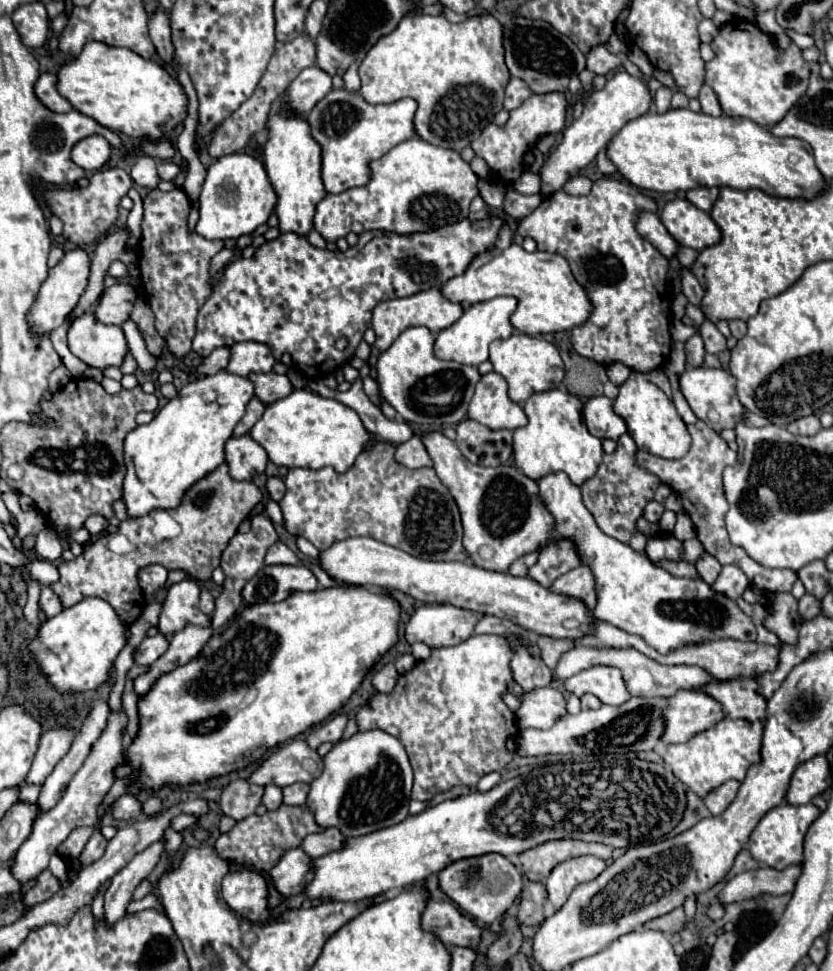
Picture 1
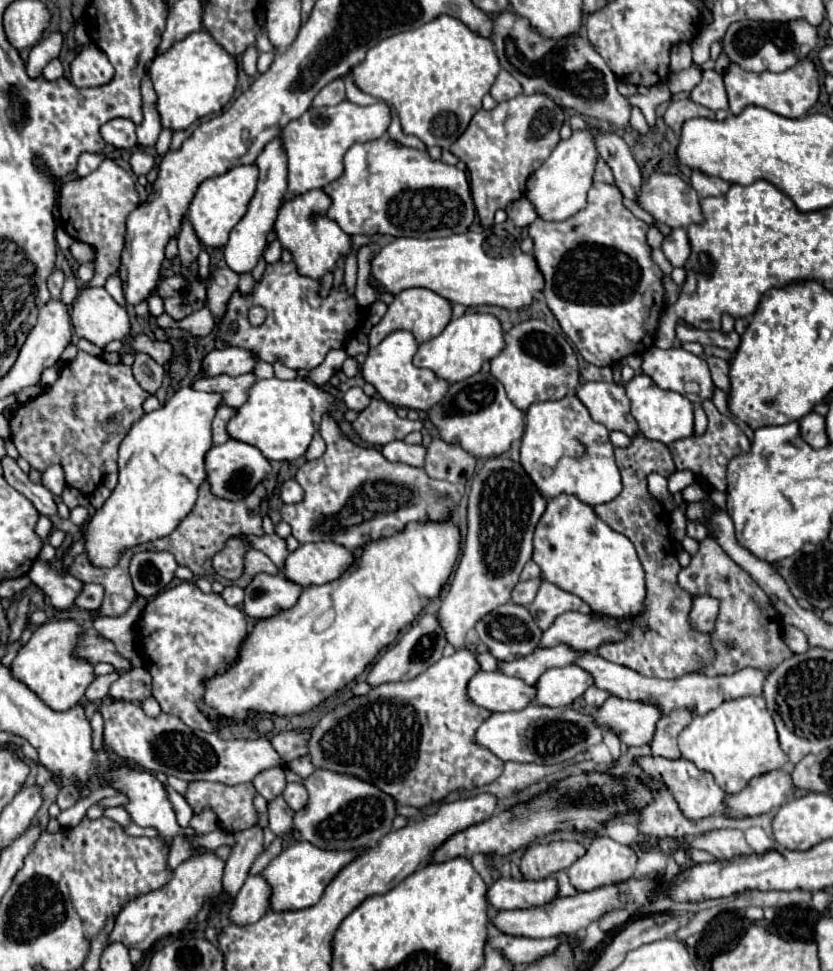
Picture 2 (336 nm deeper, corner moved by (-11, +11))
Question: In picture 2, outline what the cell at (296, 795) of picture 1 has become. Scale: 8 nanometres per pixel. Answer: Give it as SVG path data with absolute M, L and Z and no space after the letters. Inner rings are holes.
M288 784L288 786L284 788L282 796L284 796L286 804L288 804L294 812L302 810L302 808L306 806L306 802L308 802L308 792L306 792L306 788L304 788L302 784Z

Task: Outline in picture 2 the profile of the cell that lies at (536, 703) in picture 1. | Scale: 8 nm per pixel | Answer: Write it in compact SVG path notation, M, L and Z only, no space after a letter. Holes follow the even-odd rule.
M478 672L468 682L468 698L490 712L522 710L534 698L534 686L500 672Z

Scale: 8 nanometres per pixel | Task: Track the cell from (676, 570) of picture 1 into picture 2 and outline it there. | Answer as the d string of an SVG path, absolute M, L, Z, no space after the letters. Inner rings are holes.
M638 434L632 438L628 448L616 448L616 466L622 476L622 492L614 500L594 506L594 512L612 530L624 534L634 544L646 574L646 598L644 610L638 616L624 618L628 622L636 622L636 626L628 630L628 638L622 638L620 642L606 642L604 646L598 646L596 652L614 664L628 666L644 676L680 678L682 674L706 666L714 658L714 650L710 646L710 634L694 632L688 624L692 596L676 582L680 564L672 546L668 524L664 522L668 516L664 506L648 492L646 478L650 472L668 476L676 470L672 454L666 444Z

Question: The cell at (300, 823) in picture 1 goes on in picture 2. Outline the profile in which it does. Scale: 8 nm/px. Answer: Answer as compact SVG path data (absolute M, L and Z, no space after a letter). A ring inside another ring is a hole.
M212 852L182 862L174 870L172 880L164 888L154 890L154 892L150 892L146 896L140 896L136 900L132 900L128 906L124 906L124 910L118 914L118 918L114 922L114 928L112 928L110 936L108 936L108 944L122 942L126 948L132 948L134 944L128 942L128 938L124 934L126 926L132 924L132 922L148 922L148 926L152 928L150 934L146 936L146 940L136 944L138 950L150 950L156 940L160 940L164 936L180 934L186 928L186 924L196 916L196 912L202 908L202 904L208 898L214 900L222 892L222 872L224 872L224 862L218 860Z

